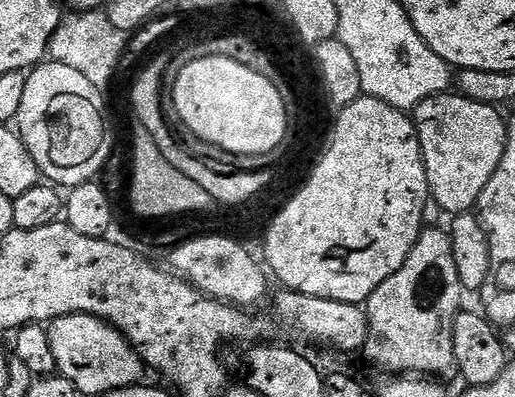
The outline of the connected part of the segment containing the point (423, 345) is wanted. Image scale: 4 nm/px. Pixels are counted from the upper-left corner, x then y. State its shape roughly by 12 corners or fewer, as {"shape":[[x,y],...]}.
{"shape":[[445,229],[364,303],[387,375],[458,373],[464,291]]}

